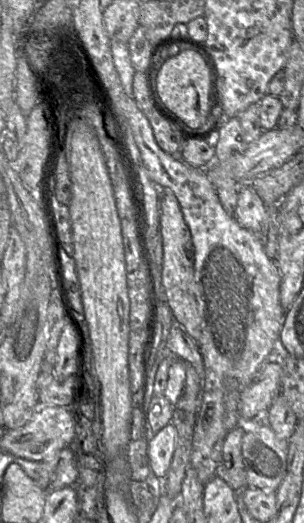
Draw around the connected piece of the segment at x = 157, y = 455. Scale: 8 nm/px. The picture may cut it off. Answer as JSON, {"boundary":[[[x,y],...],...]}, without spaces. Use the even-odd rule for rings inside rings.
{"boundary":[[[170,423],[148,441],[148,458],[151,473],[164,479],[171,464],[177,443],[174,424]]]}

